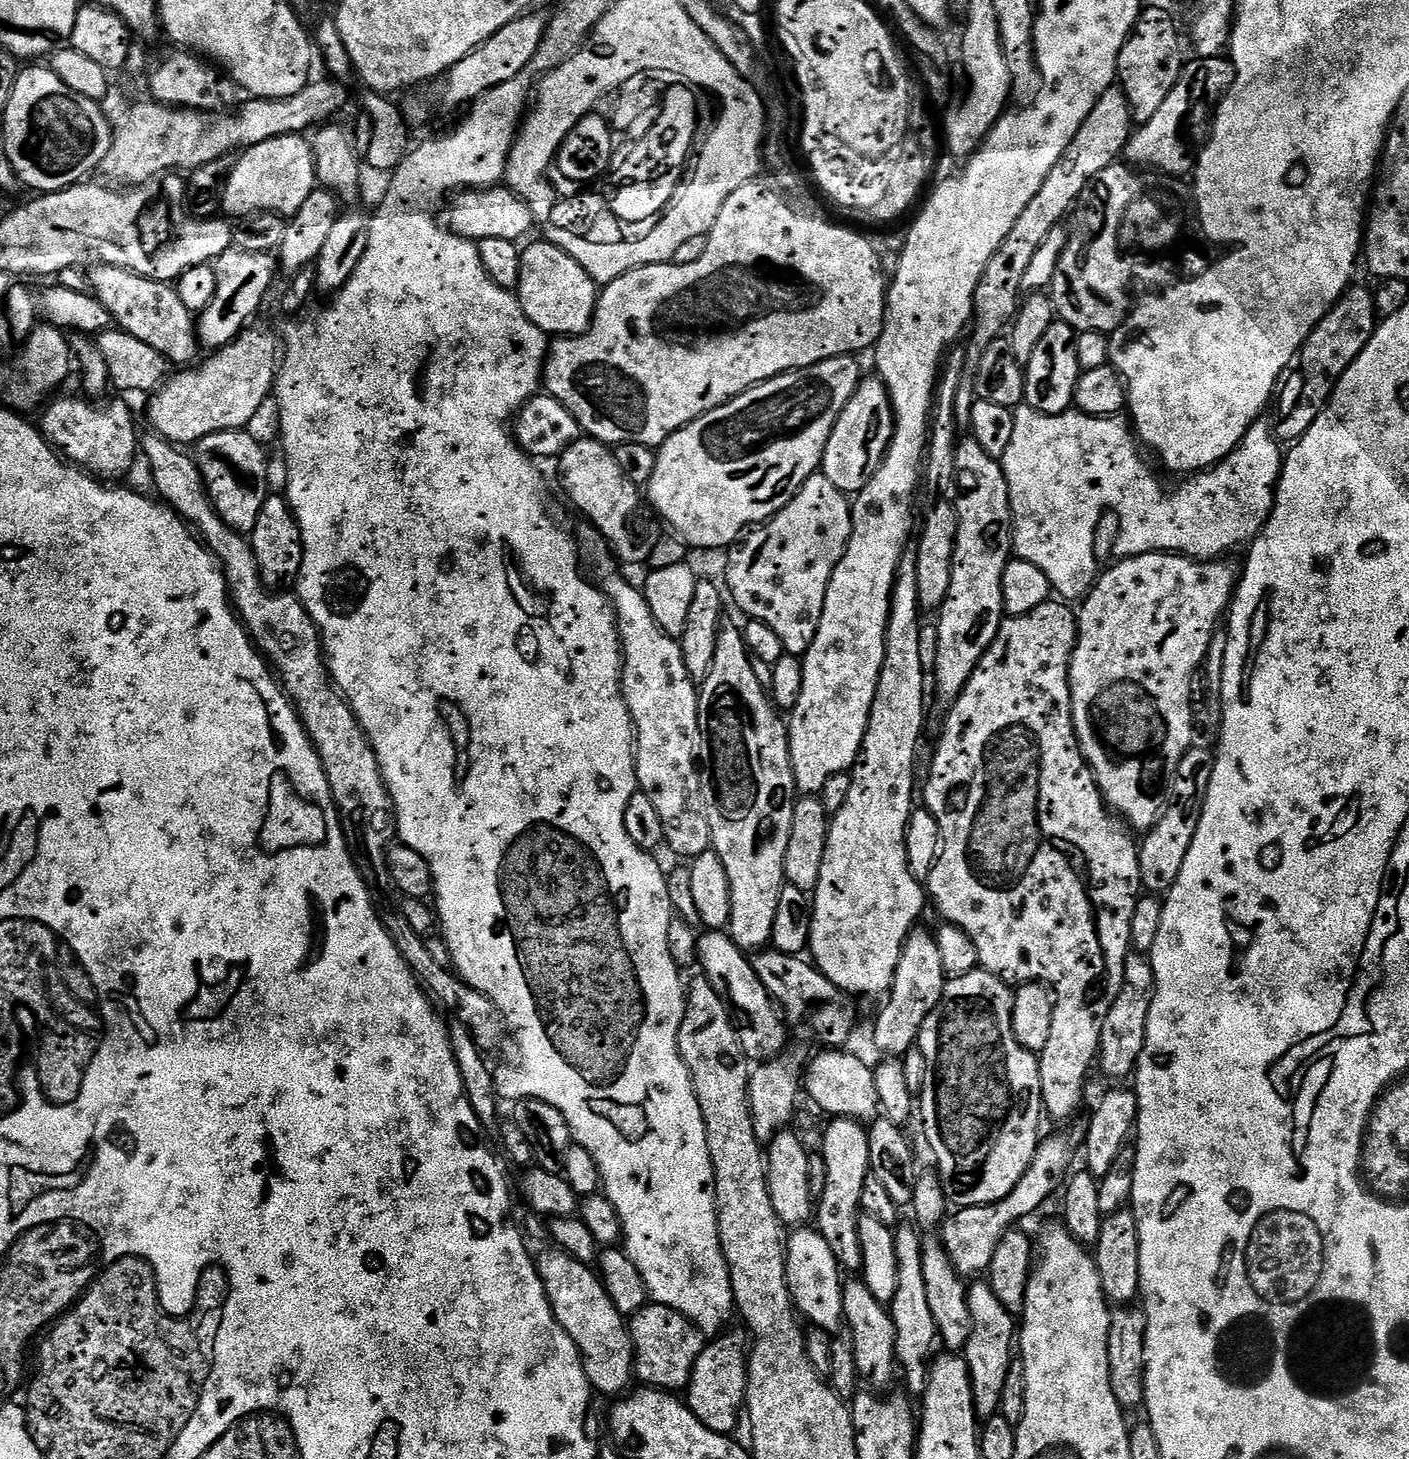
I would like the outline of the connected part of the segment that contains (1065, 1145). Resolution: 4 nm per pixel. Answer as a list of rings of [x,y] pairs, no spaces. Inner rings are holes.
[[[1076,1128],[1069,1136],[1045,1135],[1036,1146],[1036,1153],[1011,1194],[1005,1200],[997,1204],[986,1206],[974,1206],[973,1208],[956,1208],[945,1219],[938,1235],[944,1242],[944,1249],[950,1258],[950,1262],[956,1267],[957,1272],[965,1278],[971,1278],[979,1274],[987,1273],[994,1250],[998,1250],[998,1244],[1002,1238],[1015,1229],[1019,1220],[1032,1216],[1056,1191],[1059,1193],[1065,1187],[1070,1173],[1073,1171],[1072,1159],[1077,1159],[1078,1149],[1084,1143],[1085,1129]]]

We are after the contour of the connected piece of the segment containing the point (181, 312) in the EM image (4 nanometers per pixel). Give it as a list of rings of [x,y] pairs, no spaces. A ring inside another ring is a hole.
[[[97,263],[89,269],[90,287],[97,300],[106,306],[106,310],[111,314],[117,327],[139,341],[146,342],[148,346],[154,347],[162,353],[165,359],[176,366],[191,365],[198,357],[200,351],[198,326],[195,315],[190,312],[182,303],[173,285],[167,281],[148,279],[145,276],[134,274],[122,267],[114,267],[109,264]]]

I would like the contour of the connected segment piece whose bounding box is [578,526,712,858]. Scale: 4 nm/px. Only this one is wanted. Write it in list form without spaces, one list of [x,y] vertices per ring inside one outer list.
[[[584,526],[581,530],[580,536],[578,532],[578,544],[582,549],[583,555],[588,556],[596,563],[596,568],[602,575],[608,576],[602,581],[604,593],[608,595],[609,600],[612,601],[612,607],[616,610],[616,622],[620,626],[620,643],[624,646],[624,679],[622,681],[624,686],[624,701],[626,702],[630,714],[632,715],[632,727],[636,730],[636,782],[639,791],[646,794],[646,798],[650,798],[656,809],[658,815],[662,817],[662,828],[664,830],[664,842],[667,851],[672,851],[676,856],[688,856],[687,858],[695,858],[700,856],[712,848],[712,831],[710,830],[710,814],[706,814],[706,798],[704,797],[704,781],[702,779],[701,769],[698,767],[698,745],[701,743],[700,738],[700,693],[698,691],[697,681],[693,680],[692,675],[686,670],[686,658],[680,649],[680,641],[677,637],[668,636],[658,626],[658,622],[654,622],[654,614],[650,614],[650,606],[646,602],[643,591],[639,587],[636,588],[628,580],[623,580],[622,577],[616,573],[617,561],[610,555],[610,545],[603,536],[600,535],[599,528],[591,526]]]

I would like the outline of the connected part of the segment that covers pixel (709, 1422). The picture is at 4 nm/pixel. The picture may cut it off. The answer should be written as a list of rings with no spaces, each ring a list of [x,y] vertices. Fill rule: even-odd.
[[[725,1331],[711,1342],[705,1343],[686,1389],[688,1409],[696,1415],[698,1422],[702,1422],[702,1426],[723,1436],[735,1433],[735,1428],[742,1424],[742,1413],[745,1411],[748,1399],[746,1349],[750,1340],[743,1331],[742,1333],[732,1331]]]

